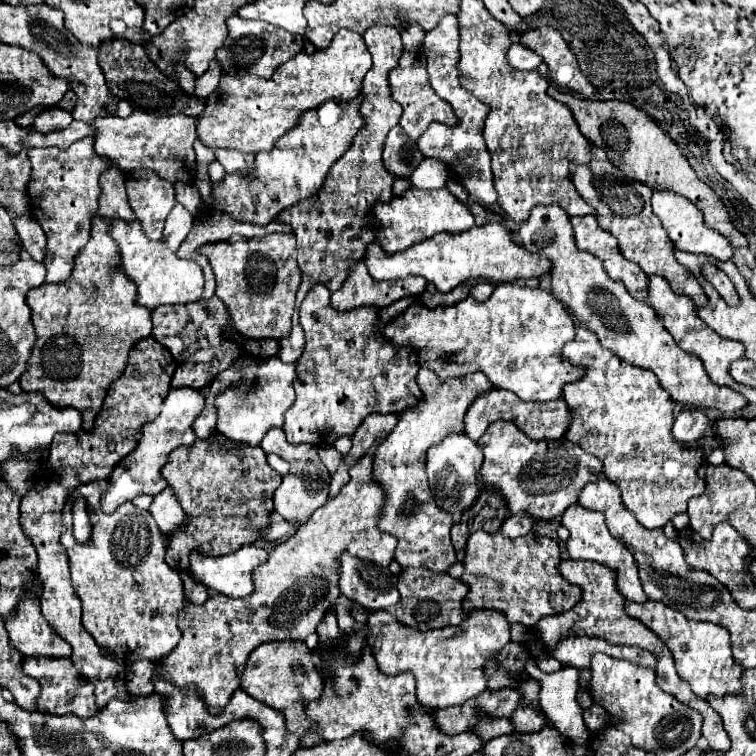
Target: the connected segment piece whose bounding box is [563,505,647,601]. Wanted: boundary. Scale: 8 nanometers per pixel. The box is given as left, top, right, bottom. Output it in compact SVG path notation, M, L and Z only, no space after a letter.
M573 505L571 509L565 511L563 515L563 525L571 531L571 537L567 541L567 549L571 559L589 559L595 563L601 563L605 567L609 567L611 571L617 573L617 585L619 591L629 599L629 601L645 601L647 595L643 593L641 581L639 581L639 573L637 573L637 563L631 555L631 551L627 551L625 545L621 545L621 541L617 541L607 525L605 525L605 515L597 513L597 511L587 511L581 505Z

